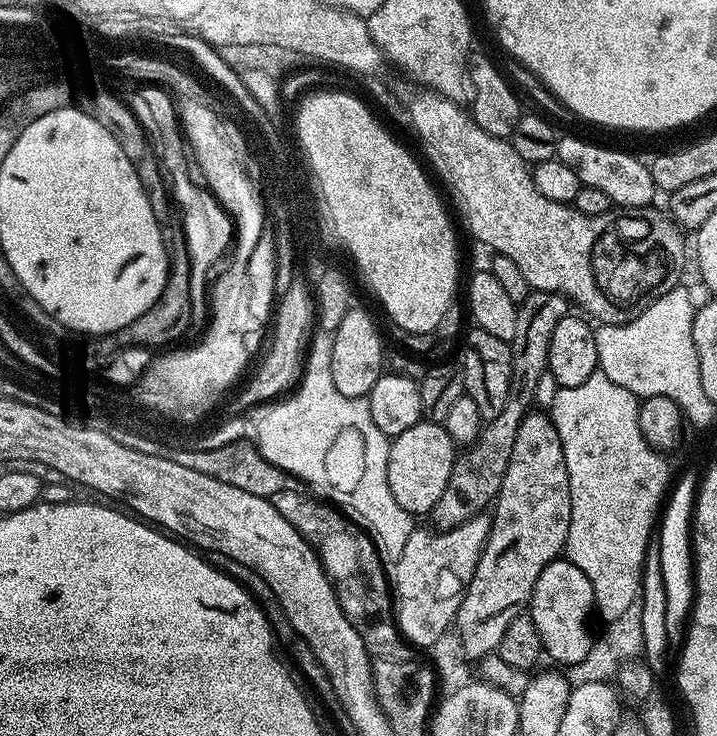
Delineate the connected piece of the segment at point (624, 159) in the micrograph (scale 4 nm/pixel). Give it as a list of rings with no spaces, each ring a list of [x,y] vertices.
[[[561,135],[556,141],[556,155],[566,162],[574,174],[578,174],[581,185],[594,186],[612,199],[613,205],[624,210],[639,210],[649,207],[658,196],[656,183],[652,180],[652,169],[636,156],[628,152],[619,152],[616,148],[607,148],[604,144],[591,144],[580,136]]]

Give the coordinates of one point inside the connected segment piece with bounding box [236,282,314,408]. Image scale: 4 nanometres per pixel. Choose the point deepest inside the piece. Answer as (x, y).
(282, 369)

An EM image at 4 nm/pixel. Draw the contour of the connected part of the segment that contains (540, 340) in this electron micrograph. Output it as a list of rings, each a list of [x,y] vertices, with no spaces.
[[[532,290],[518,305],[518,327],[515,328],[514,338],[510,342],[512,388],[506,394],[506,406],[502,406],[502,414],[498,414],[481,427],[480,439],[457,455],[454,470],[450,474],[450,482],[446,482],[446,490],[442,490],[442,498],[432,507],[430,513],[430,519],[433,520],[431,523],[437,529],[453,528],[481,515],[487,509],[484,507],[487,504],[489,507],[500,493],[502,478],[506,478],[506,466],[510,466],[510,450],[514,446],[514,438],[518,438],[518,426],[524,415],[533,407],[538,378],[548,370],[548,351],[554,326],[558,326],[560,319],[569,315],[569,312],[568,297],[560,296],[557,292]]]

